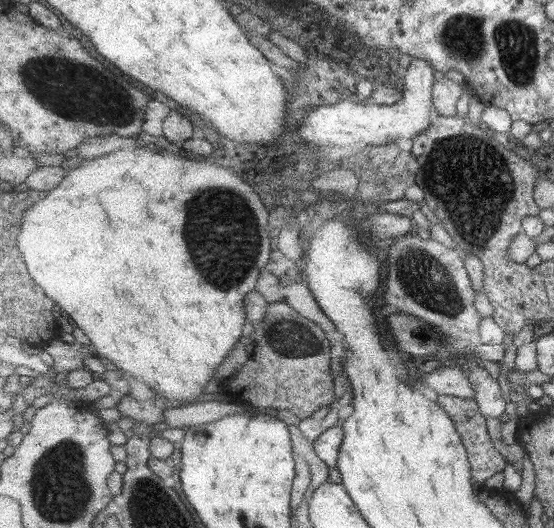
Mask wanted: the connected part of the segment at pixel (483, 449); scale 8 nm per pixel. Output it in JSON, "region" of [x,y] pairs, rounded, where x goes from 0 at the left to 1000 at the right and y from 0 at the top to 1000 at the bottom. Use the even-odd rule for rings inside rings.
{"region":[[[789,748],[789,763],[812,786],[825,807],[825,816],[832,822],[839,847],[847,854],[847,871],[854,884],[857,911],[875,915],[883,905],[908,894],[921,881],[912,866],[892,848],[892,839],[879,814],[879,792],[870,784],[868,773],[856,754],[832,756],[825,750]]]}

